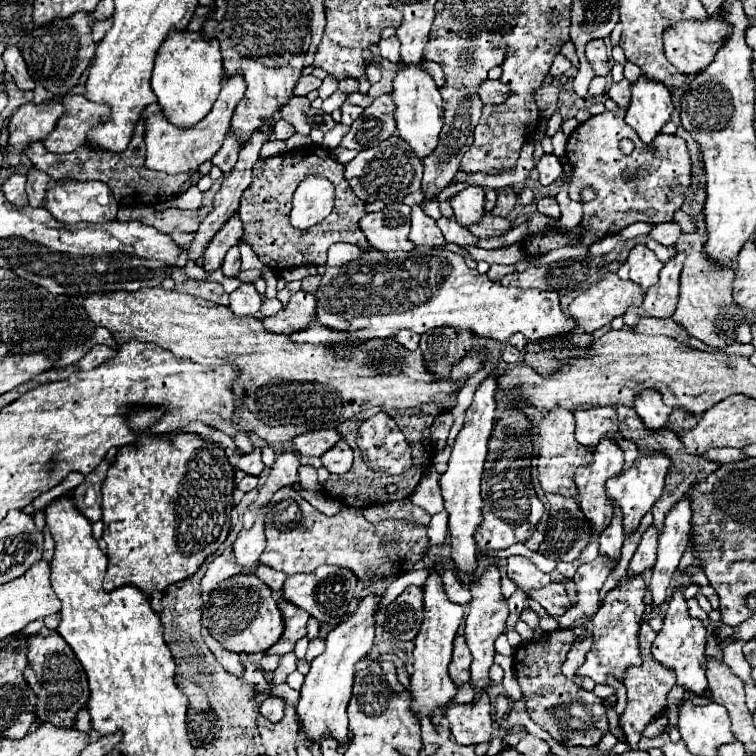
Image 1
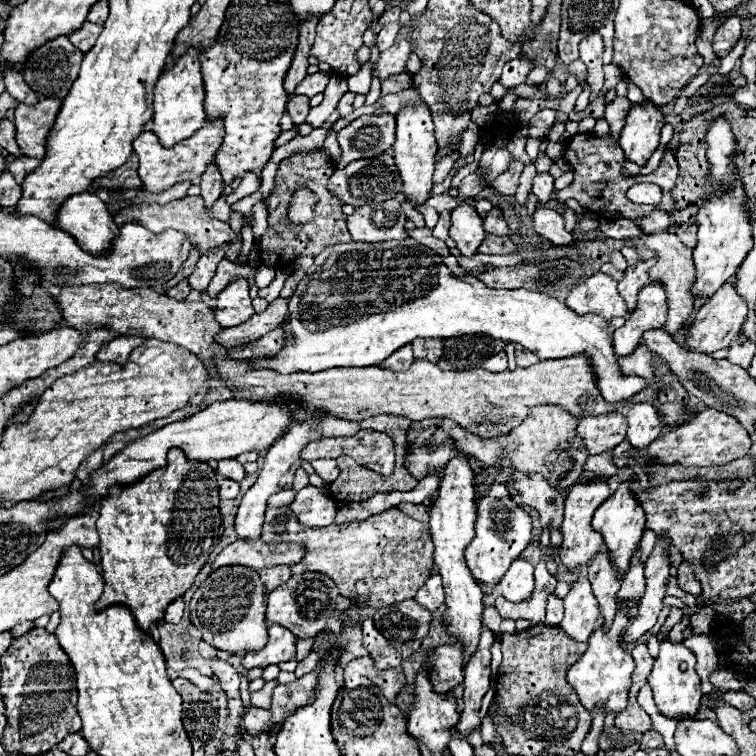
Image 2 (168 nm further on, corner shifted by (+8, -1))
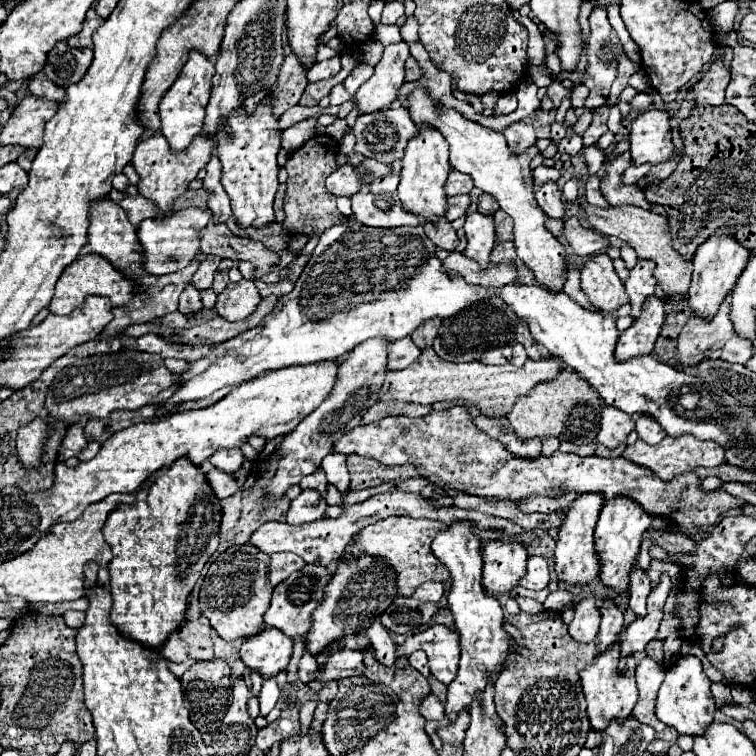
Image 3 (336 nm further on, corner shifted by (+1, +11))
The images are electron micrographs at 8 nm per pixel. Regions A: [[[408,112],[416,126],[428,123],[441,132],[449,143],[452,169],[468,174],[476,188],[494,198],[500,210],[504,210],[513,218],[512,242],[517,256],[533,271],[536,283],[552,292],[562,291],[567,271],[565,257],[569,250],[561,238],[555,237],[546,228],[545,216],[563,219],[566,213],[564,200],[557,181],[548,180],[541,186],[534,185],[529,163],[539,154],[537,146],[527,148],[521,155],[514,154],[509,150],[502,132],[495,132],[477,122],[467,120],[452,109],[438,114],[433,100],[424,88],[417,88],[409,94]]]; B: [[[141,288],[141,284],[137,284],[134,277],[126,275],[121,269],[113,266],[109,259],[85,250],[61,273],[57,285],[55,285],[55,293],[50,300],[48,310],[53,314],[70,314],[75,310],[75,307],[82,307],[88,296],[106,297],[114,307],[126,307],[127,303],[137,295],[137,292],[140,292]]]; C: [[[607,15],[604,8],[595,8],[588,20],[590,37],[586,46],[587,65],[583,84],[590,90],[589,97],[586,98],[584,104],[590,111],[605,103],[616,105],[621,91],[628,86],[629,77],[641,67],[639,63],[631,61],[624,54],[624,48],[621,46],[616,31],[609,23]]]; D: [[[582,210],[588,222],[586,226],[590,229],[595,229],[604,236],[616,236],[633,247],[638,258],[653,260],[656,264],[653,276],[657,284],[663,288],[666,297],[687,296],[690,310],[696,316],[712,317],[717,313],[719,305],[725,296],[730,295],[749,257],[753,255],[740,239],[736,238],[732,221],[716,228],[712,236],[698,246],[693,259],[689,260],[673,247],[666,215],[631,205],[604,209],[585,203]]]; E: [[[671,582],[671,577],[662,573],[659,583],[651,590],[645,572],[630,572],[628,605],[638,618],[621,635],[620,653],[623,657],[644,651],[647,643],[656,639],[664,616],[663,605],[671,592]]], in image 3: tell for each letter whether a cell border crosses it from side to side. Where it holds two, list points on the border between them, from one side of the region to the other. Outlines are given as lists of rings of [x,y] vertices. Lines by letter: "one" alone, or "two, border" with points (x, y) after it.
A: two, border (535, 186), (534, 198), (545, 215)
B: one
C: two, border (623, 54), (617, 60), (615, 76), (606, 98), (607, 102)
D: two, border (692, 260), (692, 271), (687, 295)
E: two, border (651, 590), (646, 599), (646, 612), (638, 617)

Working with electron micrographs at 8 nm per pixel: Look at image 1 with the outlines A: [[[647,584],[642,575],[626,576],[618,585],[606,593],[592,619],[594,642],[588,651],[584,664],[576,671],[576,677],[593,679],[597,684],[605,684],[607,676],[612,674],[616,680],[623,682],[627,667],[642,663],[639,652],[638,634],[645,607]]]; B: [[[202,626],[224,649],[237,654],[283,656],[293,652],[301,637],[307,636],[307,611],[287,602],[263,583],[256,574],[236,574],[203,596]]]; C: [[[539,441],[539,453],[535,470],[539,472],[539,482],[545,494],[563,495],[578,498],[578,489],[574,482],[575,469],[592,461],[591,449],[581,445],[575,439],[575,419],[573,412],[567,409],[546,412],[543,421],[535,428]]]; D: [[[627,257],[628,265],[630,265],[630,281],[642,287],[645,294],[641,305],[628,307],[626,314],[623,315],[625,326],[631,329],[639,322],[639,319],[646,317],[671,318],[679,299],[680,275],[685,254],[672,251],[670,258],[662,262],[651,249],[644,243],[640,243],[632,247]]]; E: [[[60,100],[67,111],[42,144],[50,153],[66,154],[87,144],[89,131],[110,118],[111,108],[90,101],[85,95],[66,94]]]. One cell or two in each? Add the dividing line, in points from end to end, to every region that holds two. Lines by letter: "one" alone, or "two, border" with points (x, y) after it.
A: one
B: two, border (277, 597), (276, 603), (281, 612), (283, 630), (277, 641), (265, 653)
C: one
D: two, border (663, 262), (657, 281), (645, 292)
E: one

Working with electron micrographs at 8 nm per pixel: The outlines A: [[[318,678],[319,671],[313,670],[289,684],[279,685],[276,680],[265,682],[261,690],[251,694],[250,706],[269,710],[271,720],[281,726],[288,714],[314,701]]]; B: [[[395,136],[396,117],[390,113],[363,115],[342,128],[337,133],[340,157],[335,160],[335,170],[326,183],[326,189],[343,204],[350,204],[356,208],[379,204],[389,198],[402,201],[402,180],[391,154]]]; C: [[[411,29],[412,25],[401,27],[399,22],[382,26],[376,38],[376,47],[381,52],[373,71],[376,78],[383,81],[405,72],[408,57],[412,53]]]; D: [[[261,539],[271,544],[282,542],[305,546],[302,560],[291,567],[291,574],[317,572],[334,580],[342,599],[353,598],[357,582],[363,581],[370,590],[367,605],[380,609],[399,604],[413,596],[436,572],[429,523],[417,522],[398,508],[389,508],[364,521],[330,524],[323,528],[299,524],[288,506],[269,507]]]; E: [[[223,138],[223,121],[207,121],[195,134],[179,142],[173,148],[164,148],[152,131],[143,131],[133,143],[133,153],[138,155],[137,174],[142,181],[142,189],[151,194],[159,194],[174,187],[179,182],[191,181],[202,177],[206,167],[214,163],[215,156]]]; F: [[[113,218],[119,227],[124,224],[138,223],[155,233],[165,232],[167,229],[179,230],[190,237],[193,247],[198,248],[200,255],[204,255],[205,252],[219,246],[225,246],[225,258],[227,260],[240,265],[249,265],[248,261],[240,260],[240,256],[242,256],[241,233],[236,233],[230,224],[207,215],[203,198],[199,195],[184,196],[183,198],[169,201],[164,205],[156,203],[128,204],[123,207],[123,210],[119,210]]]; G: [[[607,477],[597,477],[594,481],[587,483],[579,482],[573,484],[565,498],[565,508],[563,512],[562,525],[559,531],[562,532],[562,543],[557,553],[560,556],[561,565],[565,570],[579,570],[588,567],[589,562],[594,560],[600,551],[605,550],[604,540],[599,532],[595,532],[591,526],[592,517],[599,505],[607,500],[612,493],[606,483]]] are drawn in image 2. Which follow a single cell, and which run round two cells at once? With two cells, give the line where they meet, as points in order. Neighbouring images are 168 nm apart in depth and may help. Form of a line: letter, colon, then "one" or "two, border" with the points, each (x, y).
A: two, border (278, 685), (270, 695), (271, 705), (269, 710)
B: two, border (390, 151), (386, 150), (380, 155), (369, 158), (355, 159), (343, 167), (335, 168)
C: two, border (400, 26), (394, 41), (381, 53)
D: one
E: one
F: one
G: one

